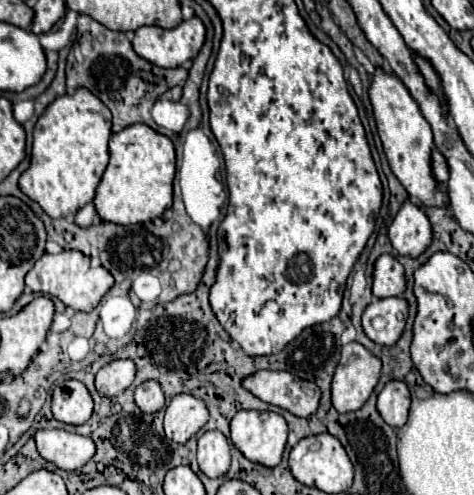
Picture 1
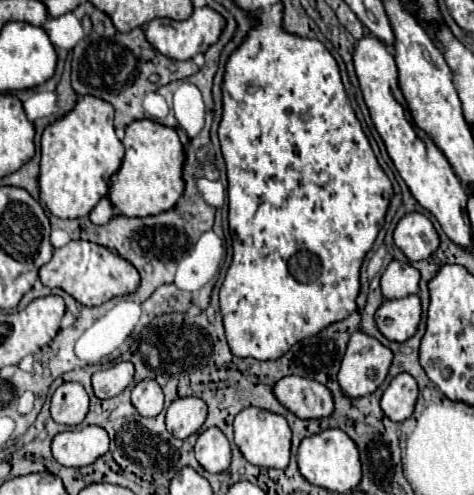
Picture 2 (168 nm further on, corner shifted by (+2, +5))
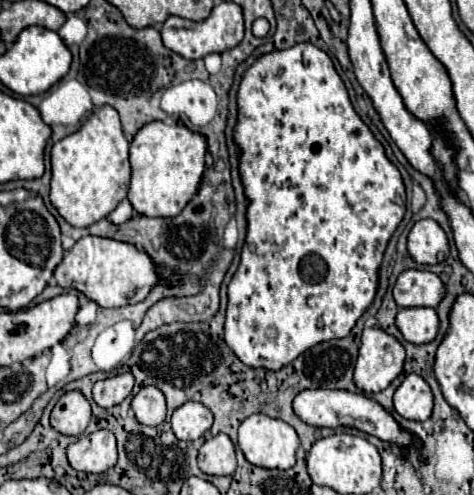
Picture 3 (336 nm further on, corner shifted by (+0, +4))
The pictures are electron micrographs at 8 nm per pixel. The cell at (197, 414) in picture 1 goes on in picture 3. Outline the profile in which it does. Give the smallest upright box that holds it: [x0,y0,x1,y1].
[172,401,212,441]

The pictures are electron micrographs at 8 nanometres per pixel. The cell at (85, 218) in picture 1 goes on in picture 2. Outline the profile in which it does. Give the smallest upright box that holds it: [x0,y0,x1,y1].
[90,198,114,224]

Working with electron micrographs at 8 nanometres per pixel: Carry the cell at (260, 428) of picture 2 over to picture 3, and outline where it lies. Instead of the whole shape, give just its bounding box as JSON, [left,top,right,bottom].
[238,413,298,469]

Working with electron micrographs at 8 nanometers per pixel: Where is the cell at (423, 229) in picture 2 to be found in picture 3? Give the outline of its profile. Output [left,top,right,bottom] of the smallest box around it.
[408,219,448,265]

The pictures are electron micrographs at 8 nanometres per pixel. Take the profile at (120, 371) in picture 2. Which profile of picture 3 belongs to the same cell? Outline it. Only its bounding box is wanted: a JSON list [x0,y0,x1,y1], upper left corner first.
[92,371,134,409]

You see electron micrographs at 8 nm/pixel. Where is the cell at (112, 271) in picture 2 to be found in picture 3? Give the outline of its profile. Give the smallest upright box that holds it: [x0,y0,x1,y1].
[54,235,158,307]

